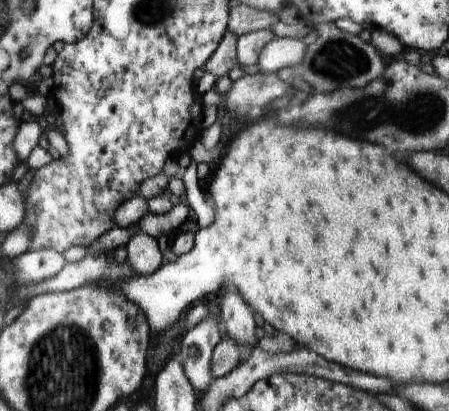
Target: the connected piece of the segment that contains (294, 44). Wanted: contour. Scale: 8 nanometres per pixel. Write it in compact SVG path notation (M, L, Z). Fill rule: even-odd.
M277 37L271 40L259 54L257 67L253 69L263 69L265 74L272 74L284 67L298 66L304 58L307 45L303 41L299 41L290 37Z

